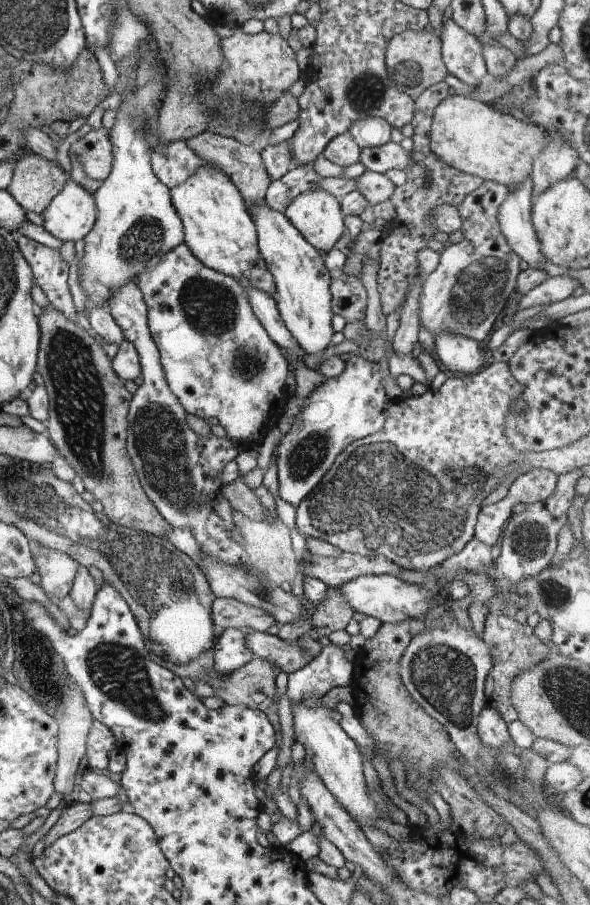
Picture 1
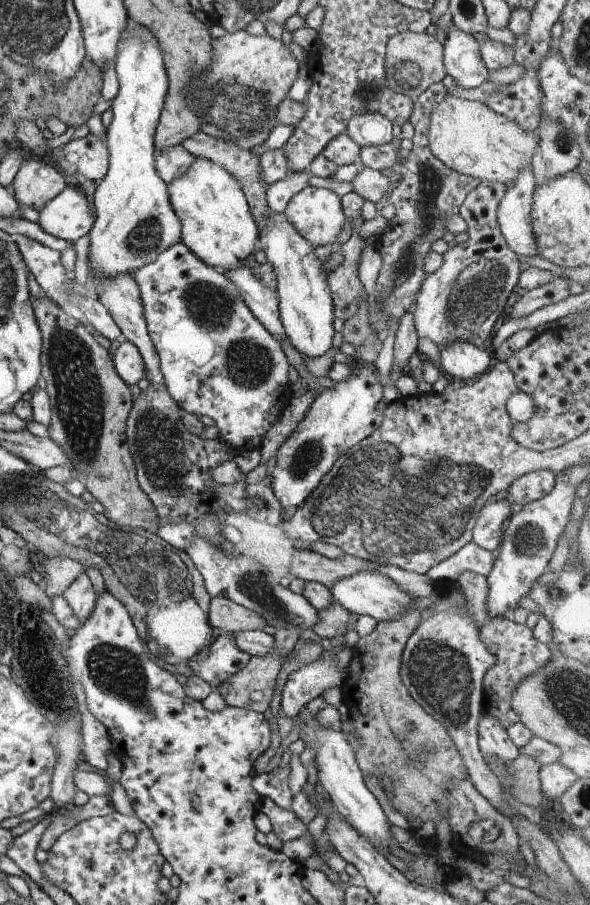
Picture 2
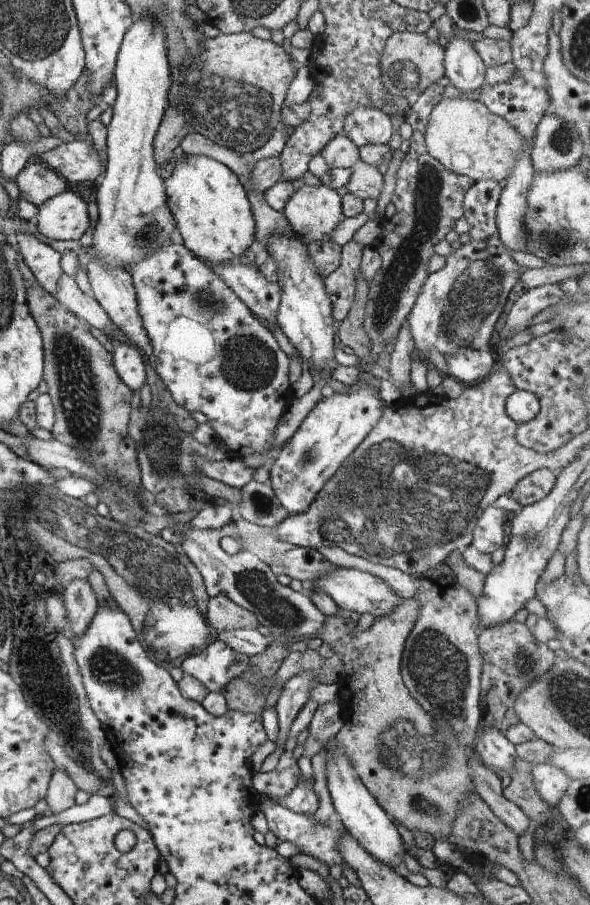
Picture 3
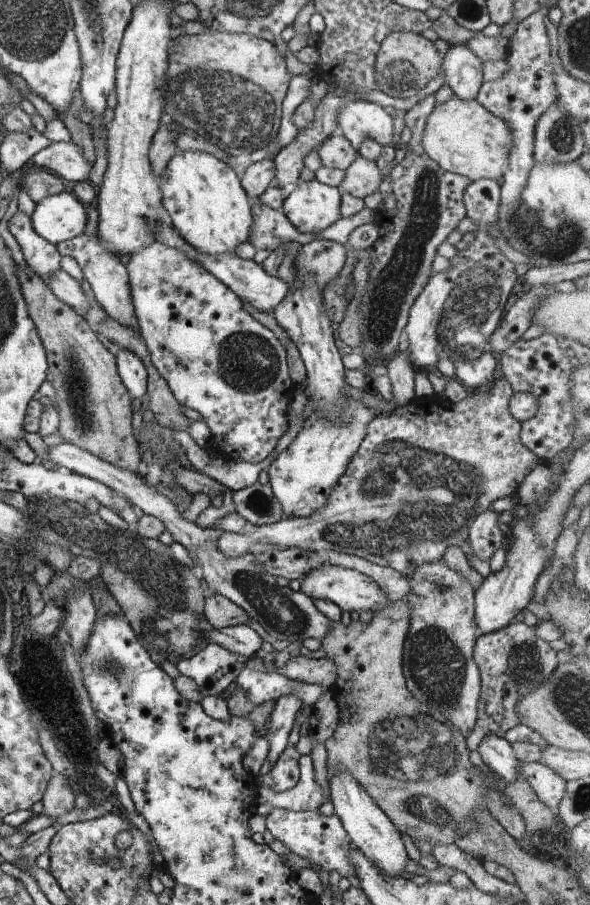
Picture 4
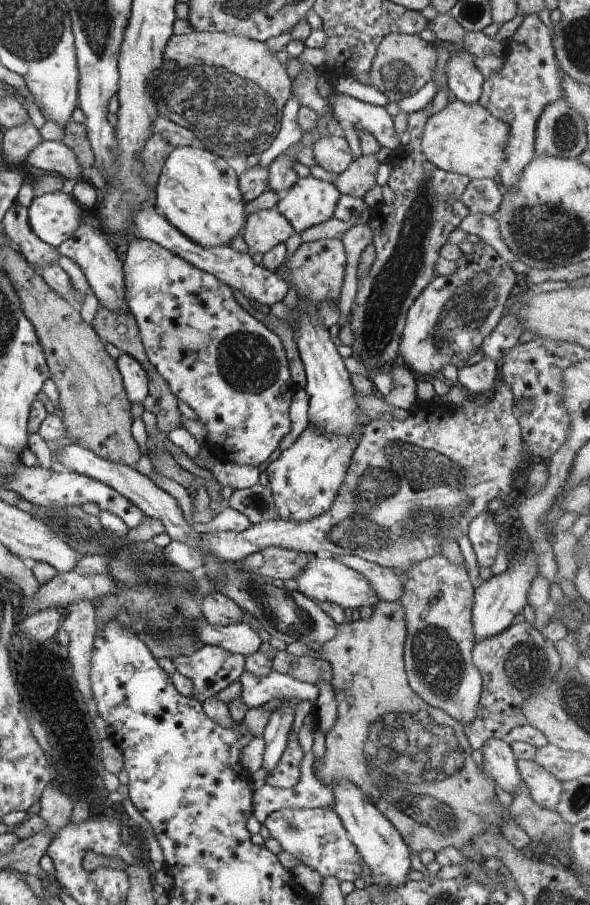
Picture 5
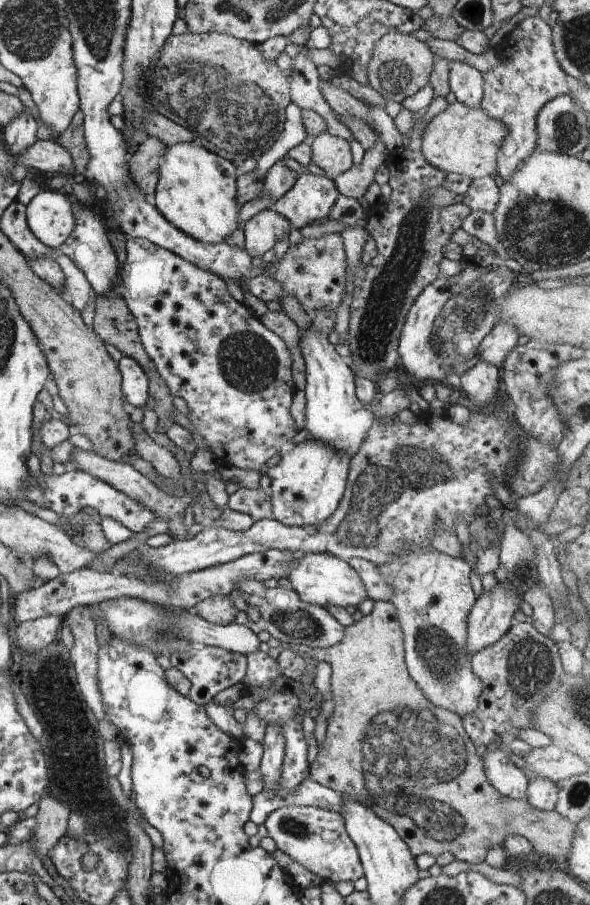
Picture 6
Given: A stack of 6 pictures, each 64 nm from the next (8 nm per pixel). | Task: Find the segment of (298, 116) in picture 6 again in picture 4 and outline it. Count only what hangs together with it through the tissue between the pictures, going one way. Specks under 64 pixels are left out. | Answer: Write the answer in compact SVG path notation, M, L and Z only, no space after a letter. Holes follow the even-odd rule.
M309 69L306 72L292 77L289 84L289 90L282 105L282 120L277 134L278 144L284 148L288 146L296 134L298 134L298 127L294 126L292 122L292 114L294 110L302 104L302 101L306 100L304 97L305 90L310 88L311 74Z

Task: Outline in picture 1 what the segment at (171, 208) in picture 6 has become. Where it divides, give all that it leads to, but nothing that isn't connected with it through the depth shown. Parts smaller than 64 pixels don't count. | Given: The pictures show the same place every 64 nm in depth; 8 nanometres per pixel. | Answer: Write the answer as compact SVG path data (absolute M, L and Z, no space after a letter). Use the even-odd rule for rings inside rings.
M198 168L186 182L170 189L172 204L183 224L185 243L204 266L239 281L258 261L257 230L238 187L228 173Z

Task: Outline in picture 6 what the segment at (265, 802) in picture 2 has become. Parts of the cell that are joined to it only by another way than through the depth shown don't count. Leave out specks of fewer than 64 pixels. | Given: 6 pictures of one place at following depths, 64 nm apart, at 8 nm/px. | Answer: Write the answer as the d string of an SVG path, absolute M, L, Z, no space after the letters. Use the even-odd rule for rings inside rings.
M285 806L272 812L264 826L268 831L268 837L276 842L278 849L309 871L321 876L324 881L354 882L363 876L358 849L346 832L344 818L337 811L318 807Z

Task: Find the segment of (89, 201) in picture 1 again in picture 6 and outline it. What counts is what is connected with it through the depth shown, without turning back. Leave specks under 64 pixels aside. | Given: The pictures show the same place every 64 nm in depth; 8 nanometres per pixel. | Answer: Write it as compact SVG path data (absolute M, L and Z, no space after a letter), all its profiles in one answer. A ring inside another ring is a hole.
M41 190L26 209L32 234L51 249L62 246L76 226L72 205L68 190Z

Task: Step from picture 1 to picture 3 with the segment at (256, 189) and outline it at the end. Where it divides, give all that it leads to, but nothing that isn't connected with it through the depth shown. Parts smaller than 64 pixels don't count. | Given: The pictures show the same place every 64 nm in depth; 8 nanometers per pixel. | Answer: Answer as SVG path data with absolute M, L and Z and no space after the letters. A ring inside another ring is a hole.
M192 131L184 140L182 140L179 151L183 152L185 155L192 156L207 156L208 158L213 158L222 164L225 164L230 168L230 170L234 170L236 174L240 174L240 178L242 178L242 184L247 189L247 197L250 201L252 207L252 214L255 220L255 228L256 228L256 240L258 242L262 242L262 244L266 245L266 242L270 240L270 236L274 236L276 232L282 232L282 234L290 234L290 236L295 236L296 232L291 228L291 224L287 221L287 218L282 212L278 212L274 210L264 198L264 194L260 192L260 190L256 190L256 188L249 188L248 185L252 184L252 168L246 164L246 160L242 158L241 154L236 152L236 150L232 150L228 148L228 146L220 146L216 144L216 142L211 141L210 138L206 138L203 134Z

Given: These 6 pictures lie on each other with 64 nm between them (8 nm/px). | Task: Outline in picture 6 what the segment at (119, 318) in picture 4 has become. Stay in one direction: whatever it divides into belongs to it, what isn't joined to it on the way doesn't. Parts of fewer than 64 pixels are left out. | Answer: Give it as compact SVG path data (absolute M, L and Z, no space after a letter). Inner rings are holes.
M72 198L72 202L72 212L74 212L74 218L76 218L76 226L72 234L66 239L66 242L59 248L85 274L97 296L108 297L120 288L123 280L120 272L122 268L115 250L110 244L107 229L101 223L101 217L98 214L94 214L91 208L86 208L78 200Z

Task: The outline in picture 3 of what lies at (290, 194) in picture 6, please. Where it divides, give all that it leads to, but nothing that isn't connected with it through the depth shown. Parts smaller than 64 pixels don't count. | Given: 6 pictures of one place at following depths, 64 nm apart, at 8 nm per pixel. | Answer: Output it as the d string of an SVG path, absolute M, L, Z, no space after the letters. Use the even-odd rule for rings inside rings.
M305 185L290 196L282 213L291 224L291 228L307 244L324 242L332 238L334 228L344 220L345 214L341 206L341 197L335 188L329 185Z

